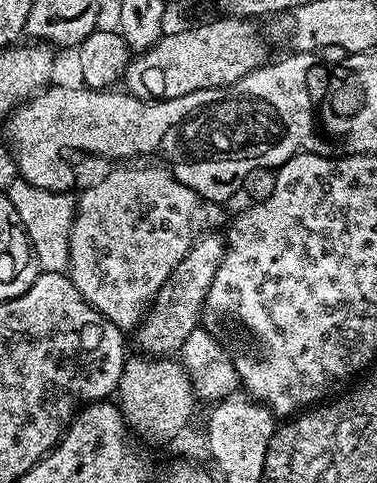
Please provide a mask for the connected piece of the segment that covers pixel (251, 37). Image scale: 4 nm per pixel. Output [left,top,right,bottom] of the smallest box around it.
[125,16,267,100]

